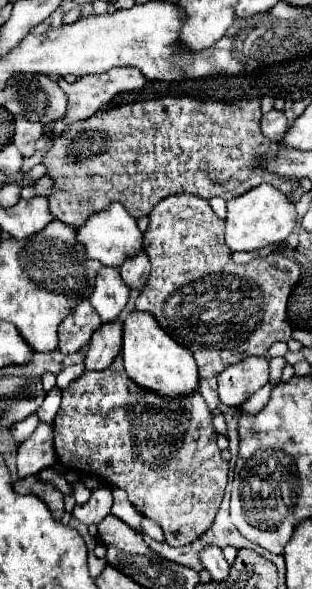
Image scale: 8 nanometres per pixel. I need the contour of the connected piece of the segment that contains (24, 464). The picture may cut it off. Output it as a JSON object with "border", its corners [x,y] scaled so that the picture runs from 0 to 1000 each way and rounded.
{"border":[[[125,720],[119,730],[61,757],[54,767],[54,798],[61,808],[125,805],[131,798],[151,798],[183,788],[176,754],[170,754],[170,723],[163,720]]]}

